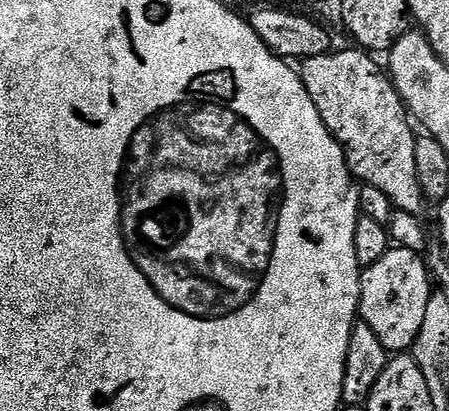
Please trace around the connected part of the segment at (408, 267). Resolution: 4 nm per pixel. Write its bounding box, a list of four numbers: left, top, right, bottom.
[358,246,433,354]

